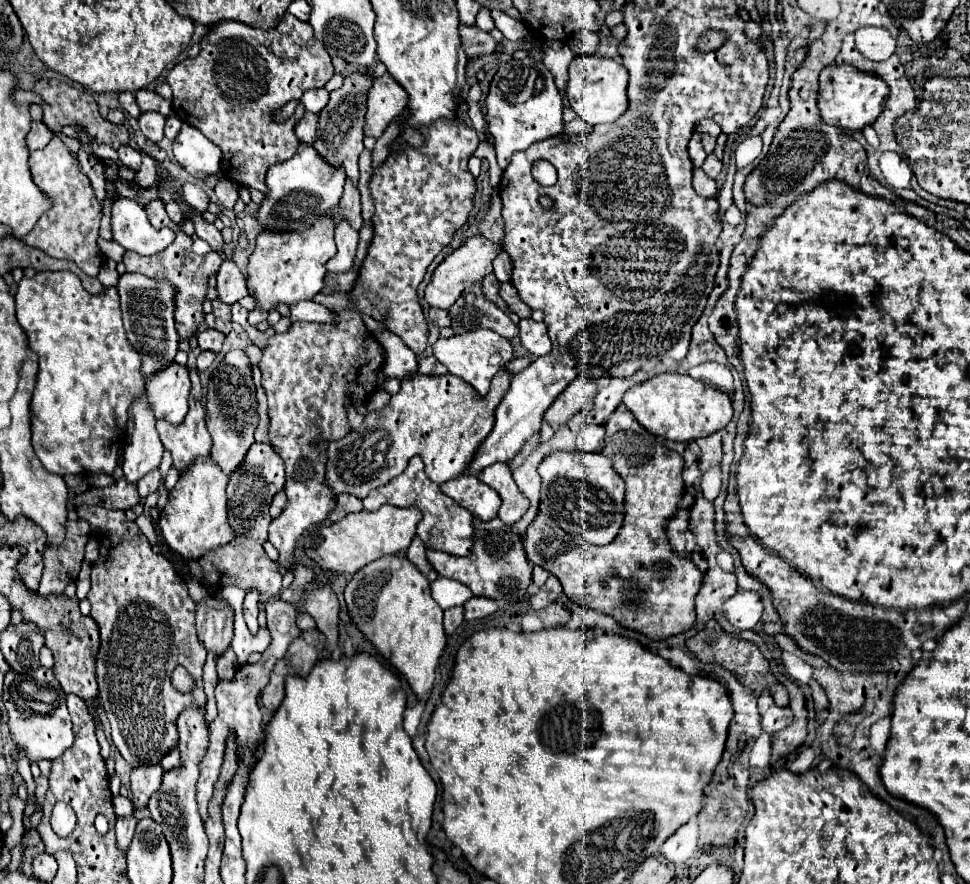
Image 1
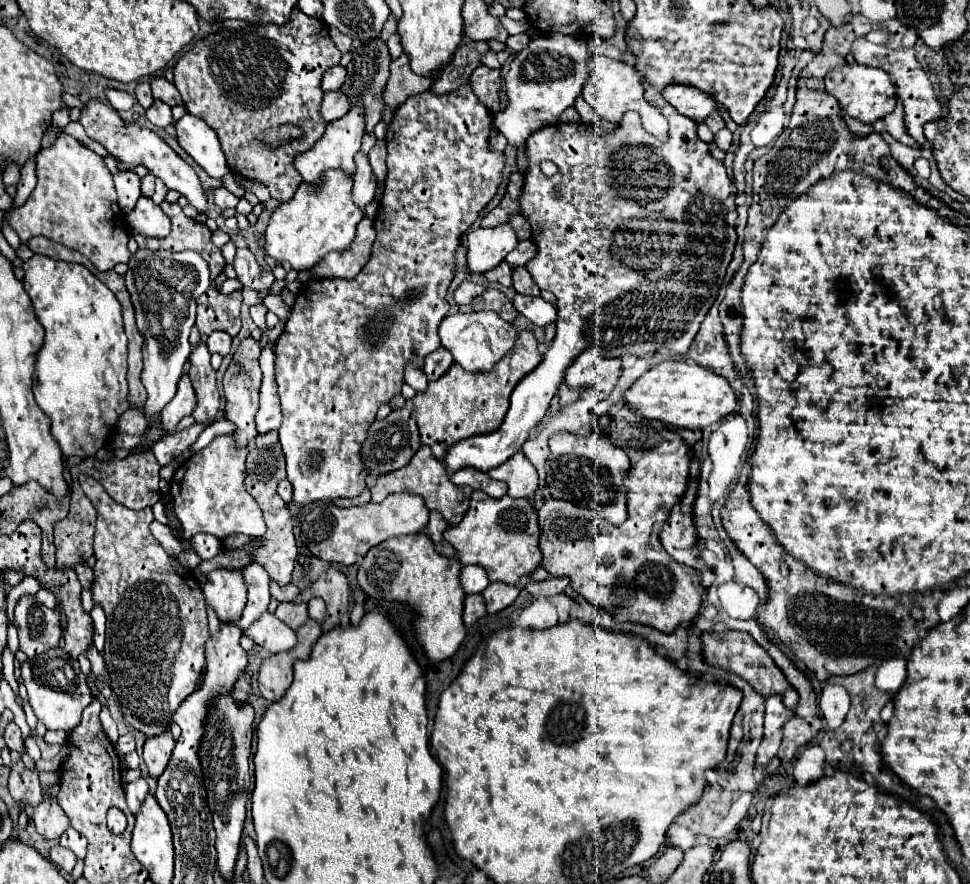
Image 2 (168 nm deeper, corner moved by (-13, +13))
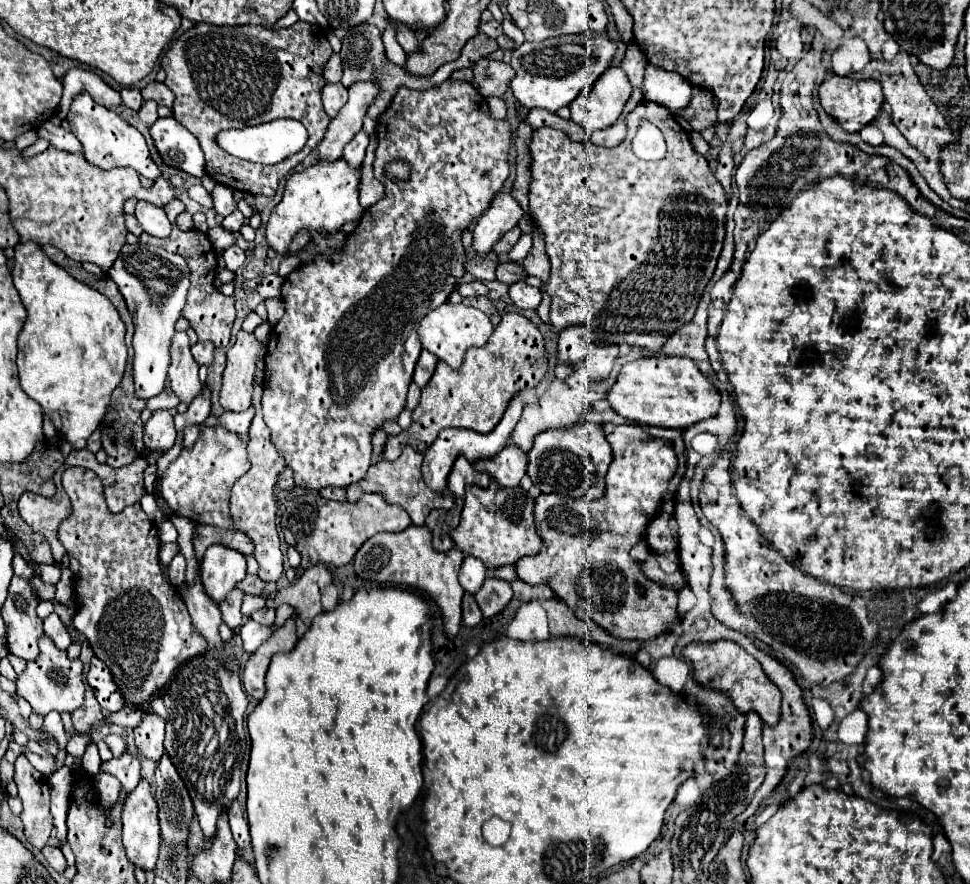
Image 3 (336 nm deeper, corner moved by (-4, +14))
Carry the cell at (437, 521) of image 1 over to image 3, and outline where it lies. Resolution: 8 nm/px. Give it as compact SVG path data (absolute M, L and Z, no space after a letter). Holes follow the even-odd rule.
M406 446L404 452L394 460L394 462L386 462L386 460L380 460L376 464L372 464L366 472L366 476L356 482L356 484L350 484L346 488L348 492L348 502L358 502L360 496L364 496L366 492L380 492L386 496L388 502L392 504L400 504L412 518L412 522L416 526L424 524L426 516L430 510L434 508L450 508L454 504L454 496L452 494L446 494L446 492L436 492L436 490L430 490L426 484L424 484L424 478L422 478L422 472L420 472L420 466L422 466L422 454L416 452L412 446Z

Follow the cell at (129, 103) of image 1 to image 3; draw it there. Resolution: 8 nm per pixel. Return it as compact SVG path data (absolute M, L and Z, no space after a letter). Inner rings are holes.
M122 88L122 90L120 90L120 96L122 96L124 106L128 106L130 110L140 110L140 106L142 106L142 102L144 102L138 88Z

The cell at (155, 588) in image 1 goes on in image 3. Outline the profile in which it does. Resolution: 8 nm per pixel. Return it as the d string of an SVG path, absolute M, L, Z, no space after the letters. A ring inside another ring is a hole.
M68 468L62 474L62 484L72 500L74 512L60 524L60 542L68 554L80 562L80 572L74 578L74 626L88 638L94 654L110 668L124 702L132 706L146 706L164 686L168 686L168 682L172 682L172 674L176 674L180 664L206 652L206 642L198 630L192 628L184 600L160 568L158 528L144 514L140 502L126 506L120 514L112 514L104 500L100 478L88 468Z

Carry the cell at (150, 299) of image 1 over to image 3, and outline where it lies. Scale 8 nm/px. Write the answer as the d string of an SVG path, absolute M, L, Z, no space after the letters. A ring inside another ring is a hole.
M126 244L112 268L108 270L110 278L118 284L130 316L134 320L134 386L136 396L148 400L160 394L168 380L168 362L170 362L170 346L172 336L176 334L174 324L182 316L182 308L188 296L190 286L190 270L188 262L180 258L180 254L166 252L164 248L146 246L146 244ZM160 288L172 288L160 296Z

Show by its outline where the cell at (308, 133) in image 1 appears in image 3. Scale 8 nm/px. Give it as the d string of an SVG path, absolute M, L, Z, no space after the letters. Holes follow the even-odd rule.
M326 84L322 90L322 104L330 118L334 118L348 100L348 90L342 84Z

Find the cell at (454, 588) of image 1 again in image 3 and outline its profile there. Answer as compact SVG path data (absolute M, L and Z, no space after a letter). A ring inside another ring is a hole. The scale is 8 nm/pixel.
M466 556L464 562L462 562L462 568L460 568L458 578L460 578L460 586L466 592L476 594L480 590L482 582L484 582L484 578L486 578L486 568L484 568L484 564L478 558Z

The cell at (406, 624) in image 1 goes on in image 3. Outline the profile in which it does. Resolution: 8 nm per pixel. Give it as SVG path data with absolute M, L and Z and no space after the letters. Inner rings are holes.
M408 526L402 532L380 532L366 540L354 556L354 572L372 582L382 582L386 586L402 586L428 594L442 612L442 624L446 636L456 638L462 622L460 602L464 596L458 584L458 570L464 554L458 548L450 552L436 552L432 548L432 534L426 526Z

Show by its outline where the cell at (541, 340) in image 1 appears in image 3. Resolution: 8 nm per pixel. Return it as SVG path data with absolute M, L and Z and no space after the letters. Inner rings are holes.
M516 282L516 286L510 286L508 290L512 302L520 308L520 310L536 310L542 296L540 296L540 290L538 288L532 288L528 286L526 282Z

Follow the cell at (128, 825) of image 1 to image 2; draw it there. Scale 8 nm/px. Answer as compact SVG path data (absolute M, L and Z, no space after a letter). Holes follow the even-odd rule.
M139 777L137 781L129 783L125 787L125 795L127 795L127 805L133 813L137 813L141 809L141 803L145 801L145 795L147 795L147 781L145 777Z

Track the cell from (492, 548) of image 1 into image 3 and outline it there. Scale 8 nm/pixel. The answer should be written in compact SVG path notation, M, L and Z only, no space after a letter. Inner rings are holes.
M494 480L484 490L480 486L468 486L464 496L464 508L458 528L452 530L452 542L464 556L474 556L494 570L500 566L516 564L522 556L534 556L540 552L542 540L534 528L534 500L520 486L500 488Z

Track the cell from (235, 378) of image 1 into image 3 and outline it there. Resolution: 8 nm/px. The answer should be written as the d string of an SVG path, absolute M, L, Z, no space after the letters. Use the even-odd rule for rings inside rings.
M244 330L238 332L234 346L228 350L226 378L222 380L220 404L224 410L244 412L252 404L252 382L256 370L256 358L264 352L264 346Z

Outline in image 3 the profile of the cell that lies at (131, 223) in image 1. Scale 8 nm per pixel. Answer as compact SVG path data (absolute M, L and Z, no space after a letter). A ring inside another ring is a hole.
M140 200L136 204L136 218L142 224L144 232L156 238L166 238L170 234L170 220L166 218L166 212L162 208L152 206L150 202Z

